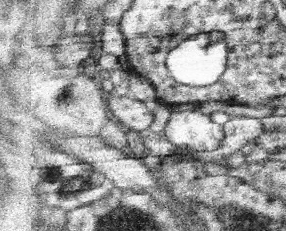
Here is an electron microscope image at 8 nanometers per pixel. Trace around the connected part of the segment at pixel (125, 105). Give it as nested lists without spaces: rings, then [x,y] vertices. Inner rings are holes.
[[[113,94],[107,96],[107,102],[112,115],[123,129],[141,132],[148,130],[155,121],[150,105],[141,100]]]

